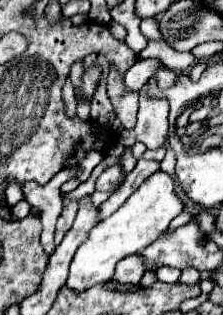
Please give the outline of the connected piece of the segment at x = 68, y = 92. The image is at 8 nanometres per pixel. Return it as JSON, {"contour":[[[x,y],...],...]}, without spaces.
{"contour":[[[69,78],[65,82],[65,86],[63,86],[63,102],[65,102],[65,116],[73,118],[75,116],[75,108],[77,108],[77,98],[75,98],[75,88],[73,88]]]}

